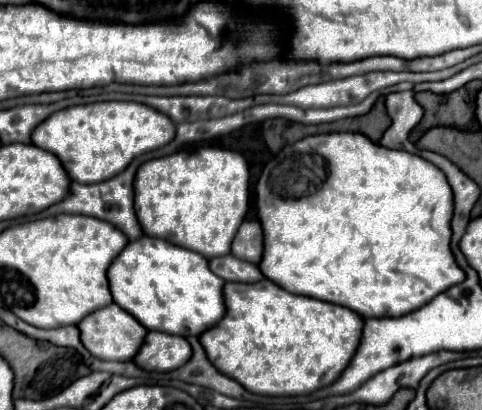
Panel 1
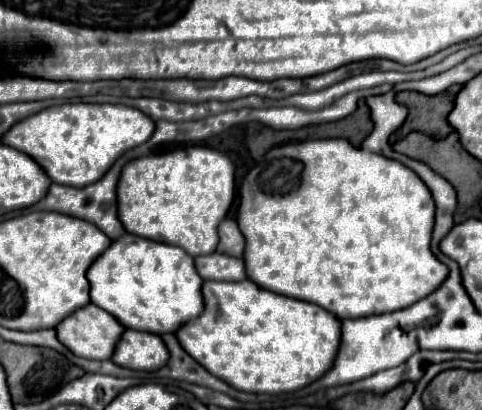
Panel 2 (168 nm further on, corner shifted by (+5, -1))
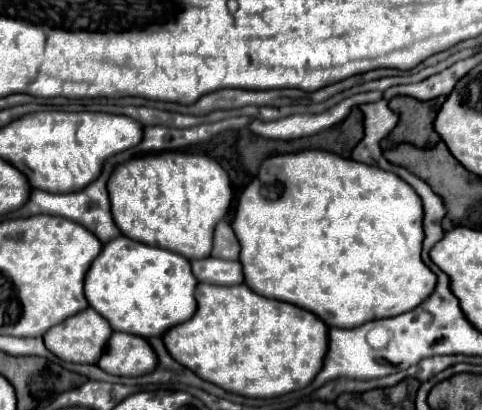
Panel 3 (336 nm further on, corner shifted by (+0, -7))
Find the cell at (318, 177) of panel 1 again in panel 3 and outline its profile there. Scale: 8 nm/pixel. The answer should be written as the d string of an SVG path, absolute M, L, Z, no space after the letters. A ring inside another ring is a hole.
M306 149L288 155L272 155L264 159L260 165L260 173L256 179L242 191L236 207L236 217L232 221L232 229L236 231L236 239L240 239L240 265L244 271L246 285L256 291L258 295L280 299L310 313L318 315L328 327L358 327L360 323L368 323L372 319L386 319L396 317L404 311L412 311L412 307L420 305L436 287L436 275L422 263L420 249L422 249L422 203L416 197L416 191L408 187L408 183L400 181L398 175L382 171L380 167L372 167L366 163L358 163L352 159L342 159L336 153L320 151L320 149Z

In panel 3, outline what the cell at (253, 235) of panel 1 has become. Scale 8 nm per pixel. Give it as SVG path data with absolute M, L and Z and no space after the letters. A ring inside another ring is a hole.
M220 221L214 231L214 247L210 255L216 255L220 259L238 259L240 245L236 241L236 235L232 227L226 221Z

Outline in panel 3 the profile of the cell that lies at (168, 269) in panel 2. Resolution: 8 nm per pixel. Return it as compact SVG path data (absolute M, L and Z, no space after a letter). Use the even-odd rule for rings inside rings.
M120 235L104 243L100 255L92 261L84 279L84 293L90 307L110 323L112 331L160 337L170 327L188 321L196 311L196 283L186 257Z

